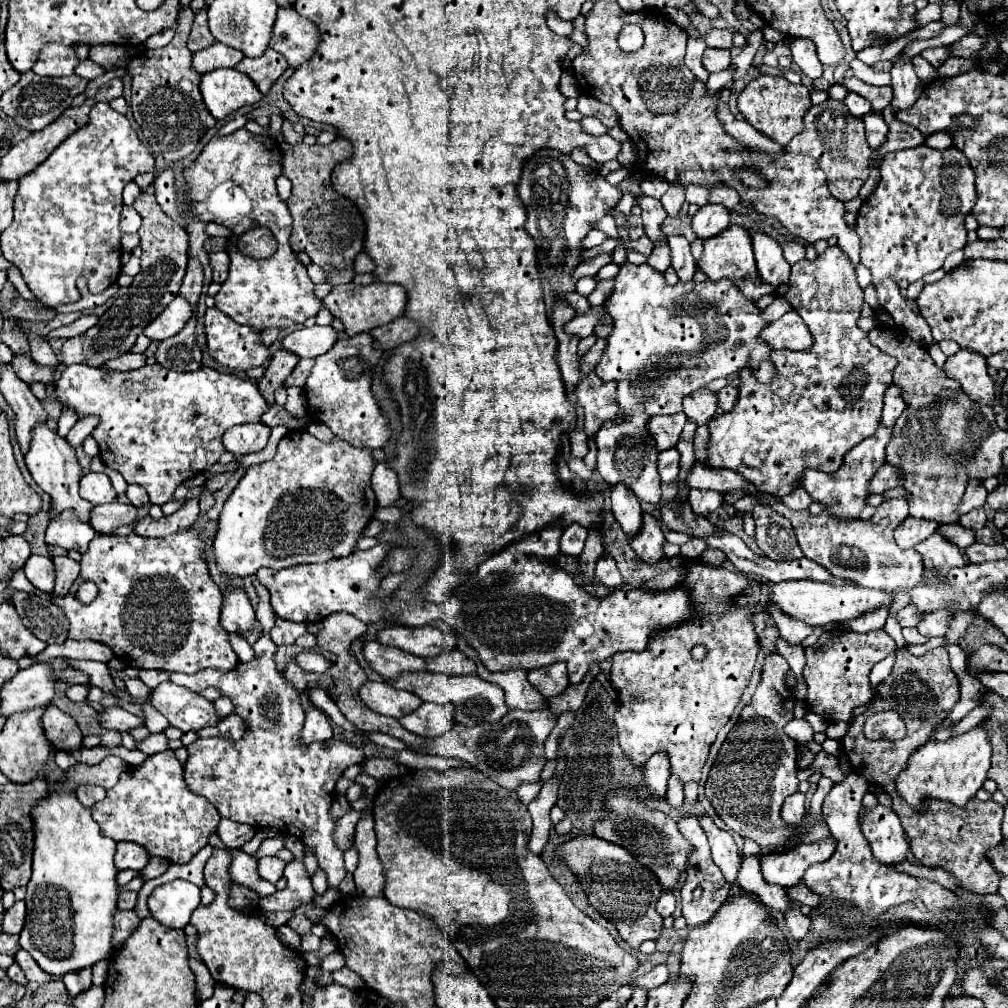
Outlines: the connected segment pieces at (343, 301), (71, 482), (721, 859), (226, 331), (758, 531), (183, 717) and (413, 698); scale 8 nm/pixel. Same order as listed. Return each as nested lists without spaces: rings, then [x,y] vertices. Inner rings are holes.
[[[347,283],[347,285],[335,285],[331,289],[331,293],[321,301],[325,309],[331,311],[333,317],[337,317],[343,327],[345,327],[345,335],[353,337],[359,333],[369,333],[375,327],[381,327],[385,323],[391,323],[393,319],[401,317],[405,311],[405,303],[407,303],[407,293],[403,291],[401,285],[393,285],[393,283],[371,283],[371,285],[355,285],[355,283]]]
[[[37,425],[33,431],[33,443],[29,453],[25,455],[25,463],[35,479],[35,483],[51,497],[51,507],[49,507],[49,521],[55,519],[59,513],[73,509],[75,515],[83,521],[89,523],[89,515],[93,505],[85,499],[81,499],[79,495],[79,481],[83,477],[81,465],[75,457],[75,449],[63,439],[59,437],[55,431],[51,431],[47,425]]]
[[[703,815],[699,817],[699,823],[709,839],[709,845],[711,845],[711,855],[713,855],[713,861],[715,865],[721,869],[723,877],[733,885],[733,887],[739,887],[737,885],[737,873],[739,873],[739,867],[741,867],[741,855],[737,851],[737,845],[731,837],[731,833],[719,829],[711,817]]]
[[[217,307],[207,309],[205,333],[211,357],[239,373],[261,367],[267,359],[267,347],[259,345],[259,333],[247,325],[235,323]]]
[[[753,507],[755,541],[765,557],[773,561],[801,559],[803,551],[795,539],[791,523],[769,507]]]
[[[165,681],[151,691],[151,705],[167,717],[171,727],[181,729],[183,733],[199,731],[219,721],[211,701],[171,681]]]
[[[373,681],[363,683],[359,689],[359,697],[373,713],[395,717],[395,719],[415,711],[423,703],[415,693],[395,689],[383,681],[381,683],[373,683]]]

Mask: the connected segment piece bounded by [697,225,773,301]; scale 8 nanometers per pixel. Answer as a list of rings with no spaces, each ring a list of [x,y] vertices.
[[[733,225],[729,227],[723,235],[715,235],[715,239],[707,239],[703,245],[703,255],[697,261],[697,269],[701,269],[711,281],[719,279],[729,279],[733,283],[741,281],[741,285],[735,285],[747,299],[757,301],[765,293],[773,293],[773,287],[767,287],[761,279],[759,273],[755,271],[755,259],[753,259],[753,245],[751,245],[751,235]]]

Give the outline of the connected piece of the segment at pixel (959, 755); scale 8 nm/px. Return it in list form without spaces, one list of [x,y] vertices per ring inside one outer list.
[[[981,727],[971,729],[965,735],[947,741],[929,741],[919,747],[909,759],[907,767],[895,779],[895,791],[915,809],[923,811],[927,801],[945,801],[957,807],[965,807],[969,799],[981,789],[991,767],[991,745],[987,731]]]

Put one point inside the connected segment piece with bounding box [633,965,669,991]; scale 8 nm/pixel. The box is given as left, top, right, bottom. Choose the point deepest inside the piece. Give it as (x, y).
(660, 974)

